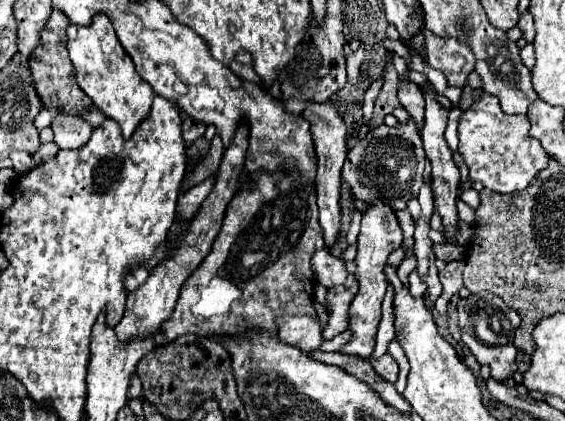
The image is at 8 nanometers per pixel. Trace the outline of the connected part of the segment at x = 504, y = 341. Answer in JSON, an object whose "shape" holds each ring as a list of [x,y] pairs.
{"shape":[[[479,291],[465,299],[459,299],[457,313],[459,313],[461,341],[471,349],[475,359],[481,365],[489,365],[491,375],[497,381],[513,377],[513,373],[517,371],[517,365],[515,365],[517,349],[513,345],[513,335],[515,335],[517,327],[521,325],[519,311],[511,309],[499,295],[493,295],[489,291]]]}

